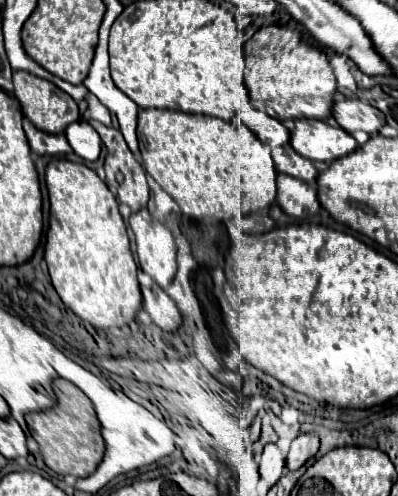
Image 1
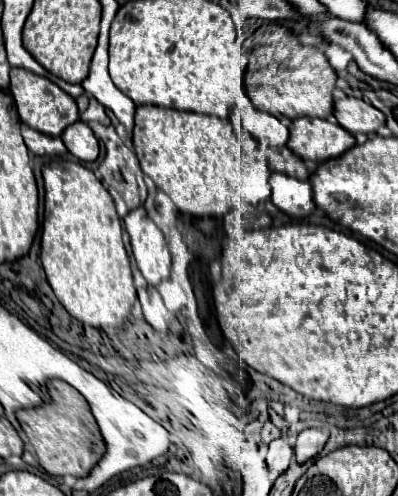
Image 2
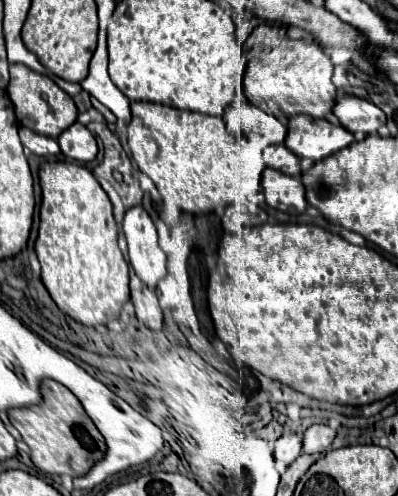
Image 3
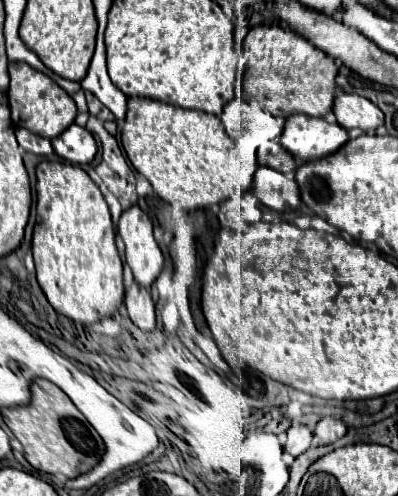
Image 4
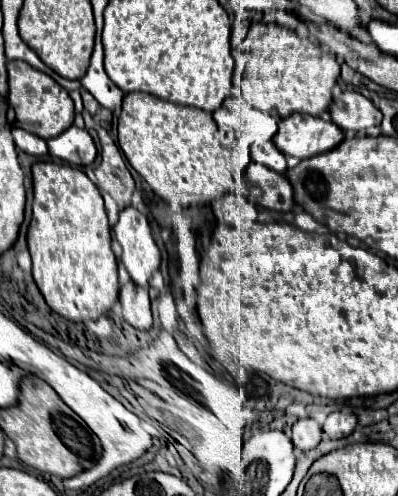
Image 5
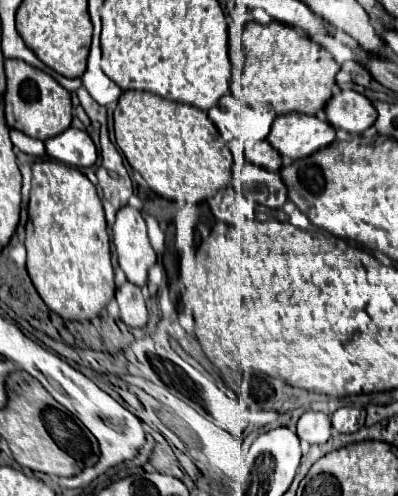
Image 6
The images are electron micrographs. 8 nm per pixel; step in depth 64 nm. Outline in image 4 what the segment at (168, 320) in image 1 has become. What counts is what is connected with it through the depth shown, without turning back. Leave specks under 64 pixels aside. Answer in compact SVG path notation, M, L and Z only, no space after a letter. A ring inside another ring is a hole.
M134 282L132 286L126 288L124 302L128 308L128 316L138 328L148 332L156 328L156 304L152 300L152 294L146 288Z

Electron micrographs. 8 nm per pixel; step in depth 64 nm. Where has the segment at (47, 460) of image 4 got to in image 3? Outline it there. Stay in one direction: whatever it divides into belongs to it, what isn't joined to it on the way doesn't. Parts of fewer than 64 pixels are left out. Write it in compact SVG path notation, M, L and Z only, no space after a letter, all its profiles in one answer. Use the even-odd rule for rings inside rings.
M56 380L42 382L42 396L44 402L38 406L28 408L14 408L8 410L10 422L22 434L24 442L30 446L30 458L46 474L70 474L70 476L84 476L98 460L102 460L106 452L106 442L98 432L96 424L84 412L84 406L76 396L64 388Z

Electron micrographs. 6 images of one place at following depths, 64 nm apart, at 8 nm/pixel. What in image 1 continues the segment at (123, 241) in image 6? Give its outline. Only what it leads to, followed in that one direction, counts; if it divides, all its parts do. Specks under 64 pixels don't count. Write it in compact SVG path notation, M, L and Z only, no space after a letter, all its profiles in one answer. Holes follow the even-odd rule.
M148 208L136 212L128 224L136 236L136 256L140 268L150 274L158 286L168 288L178 270L178 244L172 232L158 222Z

